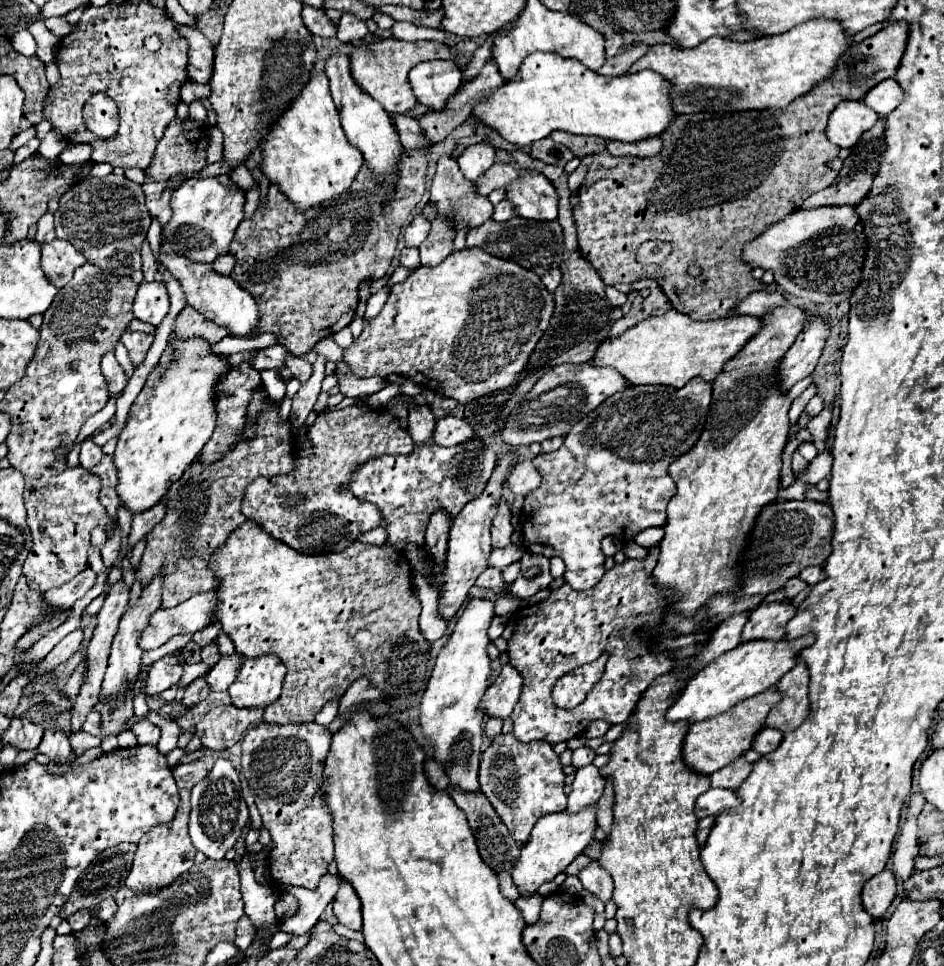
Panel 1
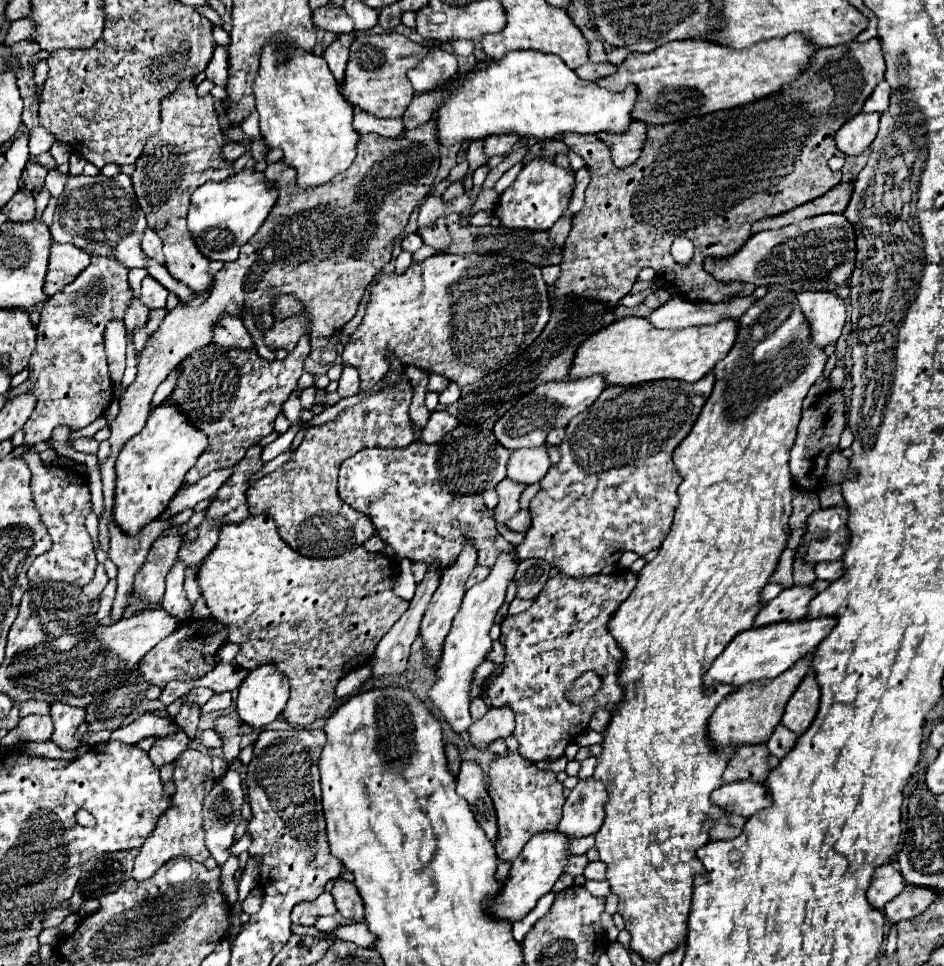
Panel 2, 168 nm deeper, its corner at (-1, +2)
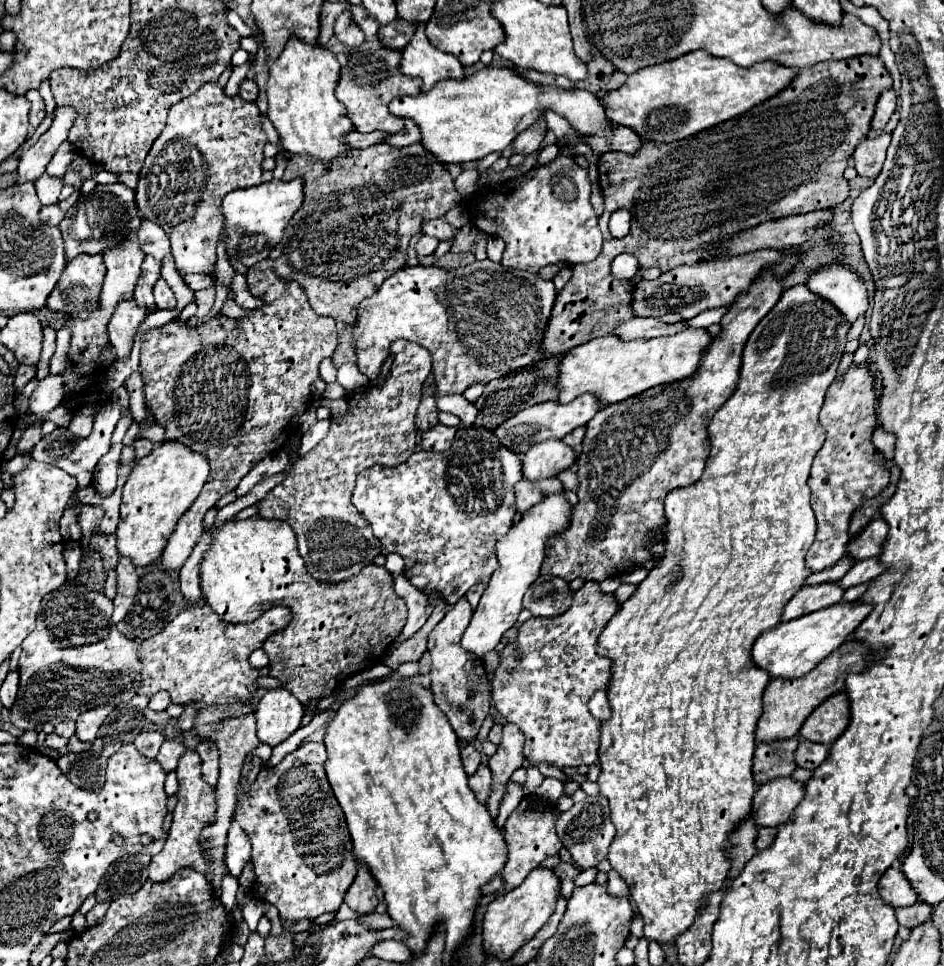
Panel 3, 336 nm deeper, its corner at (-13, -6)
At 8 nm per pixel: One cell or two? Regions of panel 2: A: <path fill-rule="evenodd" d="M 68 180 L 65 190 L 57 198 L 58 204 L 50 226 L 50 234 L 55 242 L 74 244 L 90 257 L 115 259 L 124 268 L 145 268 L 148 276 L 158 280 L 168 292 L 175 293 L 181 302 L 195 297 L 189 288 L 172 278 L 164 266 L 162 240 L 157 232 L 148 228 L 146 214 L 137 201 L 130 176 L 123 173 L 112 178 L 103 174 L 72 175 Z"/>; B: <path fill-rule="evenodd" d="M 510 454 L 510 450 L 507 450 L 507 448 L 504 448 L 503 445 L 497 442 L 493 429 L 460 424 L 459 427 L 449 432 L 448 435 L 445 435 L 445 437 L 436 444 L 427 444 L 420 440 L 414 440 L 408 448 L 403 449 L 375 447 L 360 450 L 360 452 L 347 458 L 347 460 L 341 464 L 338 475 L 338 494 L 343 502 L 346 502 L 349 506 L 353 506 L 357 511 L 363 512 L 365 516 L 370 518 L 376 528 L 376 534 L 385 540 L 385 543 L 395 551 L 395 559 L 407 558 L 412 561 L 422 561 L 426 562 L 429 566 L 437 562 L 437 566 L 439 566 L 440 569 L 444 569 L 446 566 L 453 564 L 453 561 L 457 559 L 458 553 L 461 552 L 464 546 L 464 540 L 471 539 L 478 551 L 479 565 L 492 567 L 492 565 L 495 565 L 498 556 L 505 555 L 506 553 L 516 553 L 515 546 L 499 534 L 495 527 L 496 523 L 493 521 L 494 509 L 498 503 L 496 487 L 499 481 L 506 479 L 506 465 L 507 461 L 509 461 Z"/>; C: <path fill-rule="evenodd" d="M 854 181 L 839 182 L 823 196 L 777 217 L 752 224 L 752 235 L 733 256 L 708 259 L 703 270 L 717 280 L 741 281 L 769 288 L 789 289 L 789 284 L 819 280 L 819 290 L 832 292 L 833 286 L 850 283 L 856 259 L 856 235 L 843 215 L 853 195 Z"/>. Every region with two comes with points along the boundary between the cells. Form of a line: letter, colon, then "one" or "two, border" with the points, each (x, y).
A: two, border (147, 226), (142, 233), (139, 242), (140, 247), (146, 255), (163, 265)
B: one
C: two, border (842, 213), (819, 213), (776, 229), (764, 229), (752, 233)

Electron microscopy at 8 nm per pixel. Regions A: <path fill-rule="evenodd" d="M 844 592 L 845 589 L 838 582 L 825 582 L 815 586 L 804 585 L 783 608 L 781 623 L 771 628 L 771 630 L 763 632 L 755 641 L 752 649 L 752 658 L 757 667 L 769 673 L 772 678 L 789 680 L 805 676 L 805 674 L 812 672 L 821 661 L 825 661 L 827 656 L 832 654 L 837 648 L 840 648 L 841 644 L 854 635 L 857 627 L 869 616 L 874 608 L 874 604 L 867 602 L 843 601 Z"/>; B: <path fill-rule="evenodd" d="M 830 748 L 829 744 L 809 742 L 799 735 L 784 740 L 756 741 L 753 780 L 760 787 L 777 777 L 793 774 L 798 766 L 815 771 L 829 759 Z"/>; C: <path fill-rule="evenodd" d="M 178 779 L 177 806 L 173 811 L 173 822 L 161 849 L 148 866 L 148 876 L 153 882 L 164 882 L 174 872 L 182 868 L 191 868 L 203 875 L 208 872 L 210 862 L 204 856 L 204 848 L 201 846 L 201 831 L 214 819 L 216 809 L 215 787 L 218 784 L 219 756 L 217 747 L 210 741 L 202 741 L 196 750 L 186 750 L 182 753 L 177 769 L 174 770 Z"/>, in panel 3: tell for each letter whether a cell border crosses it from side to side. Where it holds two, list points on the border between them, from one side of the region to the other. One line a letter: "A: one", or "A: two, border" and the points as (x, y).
A: two, border (841, 598), (839, 601), (816, 609), (811, 613), (781, 622)
B: two, border (800, 737), (795, 750), (795, 763), (797, 766)
C: two, border (196, 750), (200, 759), (201, 777), (213, 789)

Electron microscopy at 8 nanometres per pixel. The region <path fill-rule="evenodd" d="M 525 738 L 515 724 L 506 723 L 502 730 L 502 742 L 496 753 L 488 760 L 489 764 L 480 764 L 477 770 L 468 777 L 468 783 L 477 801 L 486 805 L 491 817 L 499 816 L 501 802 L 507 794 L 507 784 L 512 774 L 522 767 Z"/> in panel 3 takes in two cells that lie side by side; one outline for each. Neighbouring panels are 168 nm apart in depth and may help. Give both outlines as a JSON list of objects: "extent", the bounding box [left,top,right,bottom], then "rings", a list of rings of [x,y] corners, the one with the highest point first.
[{"extent":[486,723,526,819],"rings":[[[506,723],[502,730],[502,742],[496,753],[488,759],[492,784],[486,807],[494,819],[499,816],[499,808],[507,794],[507,784],[512,779],[512,774],[522,767],[526,759],[523,752],[524,741],[521,730],[515,724]]]},{"extent":[468,764,492,805],"rings":[[[480,764],[474,774],[468,777],[468,783],[473,793],[475,793],[477,801],[486,805],[492,784],[492,774],[488,765]]]}]

